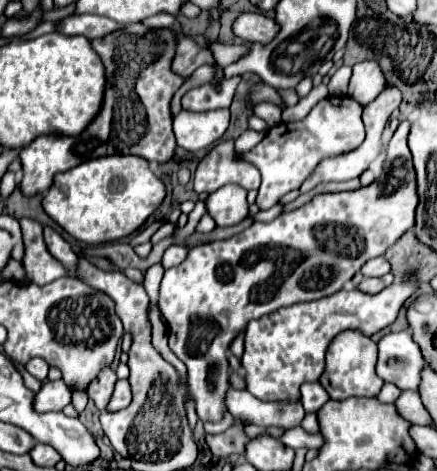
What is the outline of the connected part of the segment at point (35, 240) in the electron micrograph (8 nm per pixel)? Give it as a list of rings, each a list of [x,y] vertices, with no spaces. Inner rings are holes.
[[[21,219],[19,223],[23,231],[23,243],[25,243],[23,267],[27,271],[29,281],[37,285],[47,285],[59,277],[65,277],[63,267],[59,267],[59,263],[53,261],[51,253],[45,247],[43,227],[33,219]]]

